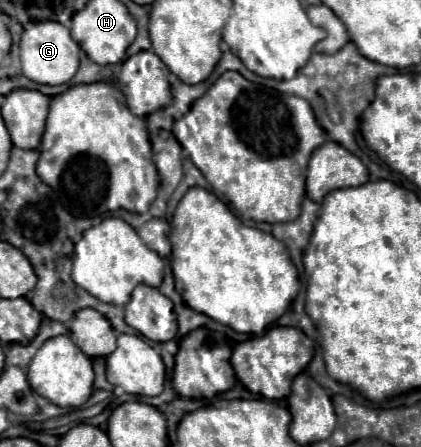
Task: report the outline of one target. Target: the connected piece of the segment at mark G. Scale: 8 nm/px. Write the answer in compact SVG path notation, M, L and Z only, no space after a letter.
M53 20L28 22L23 28L23 37L19 45L23 75L43 85L67 83L79 67L79 53L81 53L81 47L73 41L69 29Z

